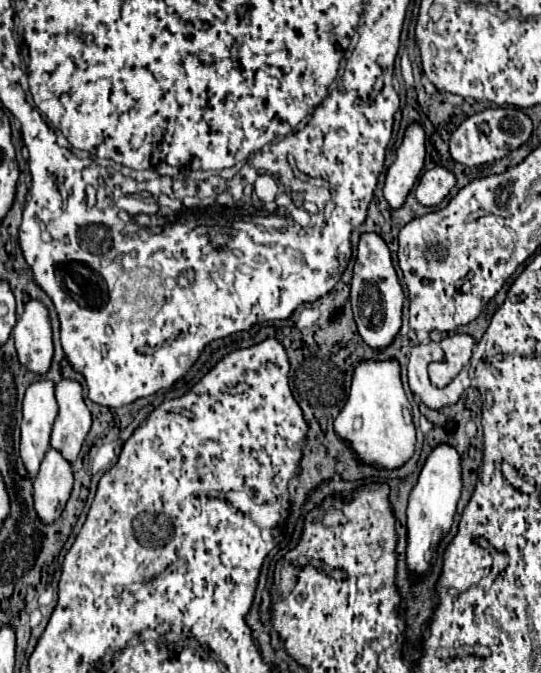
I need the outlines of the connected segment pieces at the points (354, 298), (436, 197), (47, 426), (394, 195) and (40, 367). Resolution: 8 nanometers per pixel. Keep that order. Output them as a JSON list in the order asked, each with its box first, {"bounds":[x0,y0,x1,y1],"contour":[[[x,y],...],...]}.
[{"bounds":[350,232,404,352],"contour":[[[374,232],[362,234],[362,238],[360,238],[358,260],[354,264],[350,304],[352,304],[352,310],[354,310],[358,334],[362,336],[364,344],[370,346],[376,352],[384,352],[400,332],[404,292],[402,292],[402,286],[398,282],[396,270],[392,266],[390,250],[388,250],[386,242]]]},{"bounds":[416,166,456,206],"contour":[[[436,166],[420,178],[416,198],[424,206],[438,206],[450,194],[454,184],[456,184],[454,174],[442,166]]]},{"bounds":[20,380,58,474],"contour":[[[38,380],[26,388],[24,394],[24,418],[22,418],[22,440],[20,454],[24,466],[30,474],[36,474],[40,462],[50,446],[52,424],[58,414],[58,404],[54,398],[54,382]]]},{"bounds":[384,124,424,210],"contour":[[[418,124],[408,126],[402,146],[396,152],[394,164],[388,168],[386,184],[384,184],[384,198],[398,210],[404,202],[408,192],[418,180],[418,174],[424,164],[424,130]]]},{"bounds":[12,300,52,374],"contour":[[[28,300],[24,314],[18,318],[12,338],[20,364],[30,370],[44,374],[52,362],[52,324],[46,306],[40,300]]]}]

